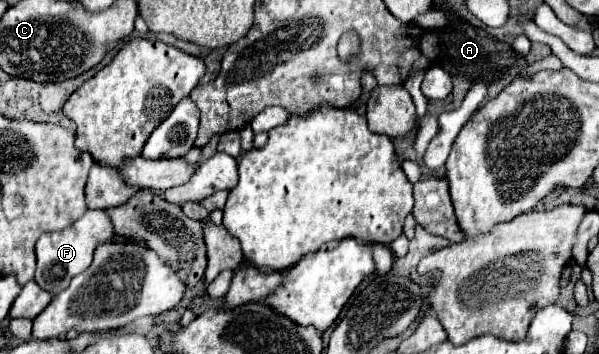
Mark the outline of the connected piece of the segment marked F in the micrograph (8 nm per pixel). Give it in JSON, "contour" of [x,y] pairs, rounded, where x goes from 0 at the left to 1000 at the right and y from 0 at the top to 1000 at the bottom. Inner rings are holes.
{"contour":[[[144,596],[144,607],[137,619],[130,619],[107,653],[90,653],[90,658],[83,653],[83,658],[67,664],[67,675],[60,681],[63,754],[60,754],[57,794],[70,816],[83,822],[87,833],[107,822],[117,805],[120,777],[130,777],[150,754],[157,703],[167,686],[184,686],[187,675],[190,675],[190,641],[187,641],[187,624],[177,596]]]}

